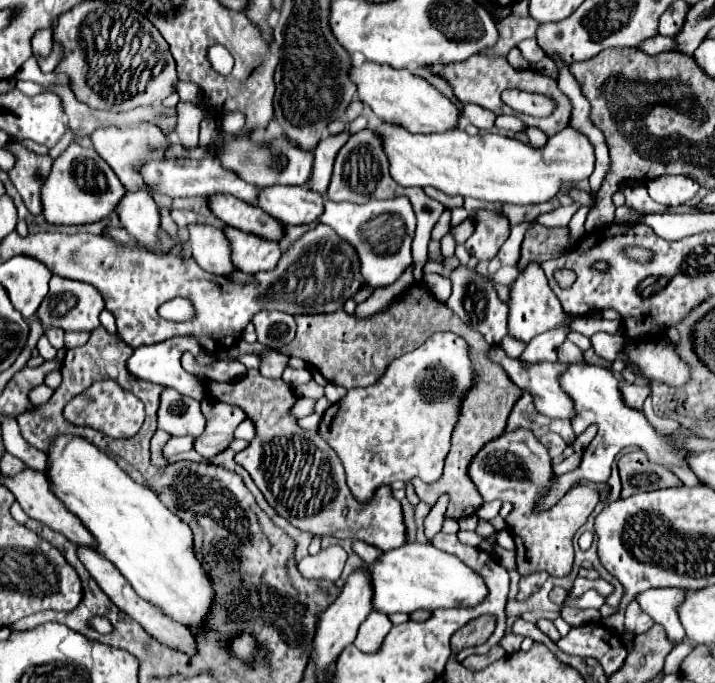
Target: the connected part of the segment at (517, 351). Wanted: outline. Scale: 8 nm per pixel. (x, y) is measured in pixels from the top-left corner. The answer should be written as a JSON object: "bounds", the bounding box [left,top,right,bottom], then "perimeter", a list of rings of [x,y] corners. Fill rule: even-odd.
{"bounds":[500,335,528,357],"perimeter":[[[506,335],[506,337],[502,339],[500,347],[506,349],[506,353],[508,353],[510,357],[520,357],[520,355],[524,353],[524,349],[528,347],[528,343],[524,343],[524,341],[516,341],[514,337],[508,337],[508,335]]]}

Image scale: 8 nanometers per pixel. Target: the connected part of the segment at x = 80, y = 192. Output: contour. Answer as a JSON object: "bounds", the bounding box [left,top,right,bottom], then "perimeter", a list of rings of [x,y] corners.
{"bounds":[42,143,126,225],"perimeter":[[[72,143],[54,161],[50,177],[46,179],[46,183],[42,187],[42,215],[52,225],[88,225],[88,223],[98,223],[98,221],[106,219],[116,209],[116,205],[120,203],[120,199],[124,195],[126,195],[124,185],[120,185],[120,179],[116,177],[116,173],[112,173],[112,169],[104,163],[102,157],[98,157],[94,153],[94,149],[90,149],[90,147],[82,147],[78,143]]]}

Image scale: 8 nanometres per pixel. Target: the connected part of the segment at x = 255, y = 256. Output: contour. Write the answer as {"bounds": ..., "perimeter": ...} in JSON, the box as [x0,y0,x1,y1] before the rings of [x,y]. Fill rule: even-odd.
{"bounds":[224,227,280,273],"perimeter":[[[224,227],[224,235],[228,237],[230,249],[232,249],[232,263],[242,273],[260,273],[260,271],[272,271],[280,261],[280,247],[278,243],[266,241],[258,235],[244,233],[236,227]]]}

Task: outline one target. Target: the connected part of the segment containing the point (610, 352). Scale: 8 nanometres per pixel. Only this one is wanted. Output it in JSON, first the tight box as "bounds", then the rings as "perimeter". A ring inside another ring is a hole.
{"bounds":[590,333,624,361],"perimeter":[[[596,333],[590,337],[592,347],[596,351],[598,357],[606,359],[606,361],[614,361],[618,357],[618,353],[624,349],[622,343],[622,335],[608,335],[608,333]]]}

